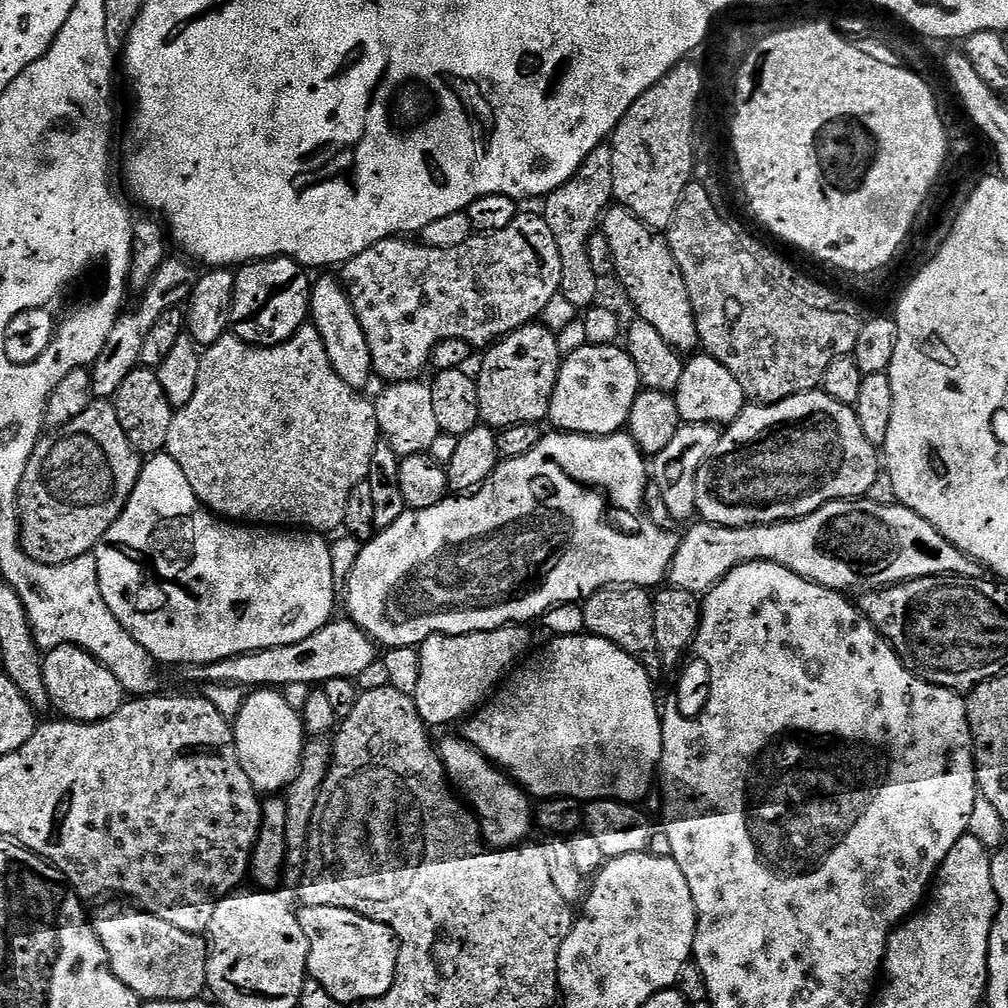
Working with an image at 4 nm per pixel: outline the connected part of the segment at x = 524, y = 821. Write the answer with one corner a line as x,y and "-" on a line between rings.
452,752
446,756
446,767
452,774
456,774
460,768
461,774
468,776
468,780
472,784
480,784
484,780
484,785
473,794
473,805
471,804
475,815
482,821
483,839
487,843
489,840
492,843
489,845
496,850
527,841
529,839
528,831
534,828
534,804
533,801
528,801
529,793
515,779
505,775
499,767
493,766
487,759
481,758
479,755
476,756
468,756
460,764
459,754

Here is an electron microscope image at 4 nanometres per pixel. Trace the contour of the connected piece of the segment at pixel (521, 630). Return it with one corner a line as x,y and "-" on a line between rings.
523,623
507,624
494,630
453,636
448,632
439,632
436,636
426,638
418,648
421,677
418,678
414,693
416,705
425,721
432,726
452,724
455,720
463,721
469,714
475,713
497,691
509,669
531,646
532,632
528,628
531,627

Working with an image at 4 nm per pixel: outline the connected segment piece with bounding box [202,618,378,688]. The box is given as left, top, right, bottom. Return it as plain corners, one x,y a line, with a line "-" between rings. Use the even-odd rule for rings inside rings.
333,618
323,624
310,638
284,646
262,648
246,652
241,656
230,656
224,660
205,663
202,670
208,680
214,680
218,686
287,686
289,684
307,684
320,686
324,680
336,680
339,676
357,678
378,658
378,644
363,628
351,619

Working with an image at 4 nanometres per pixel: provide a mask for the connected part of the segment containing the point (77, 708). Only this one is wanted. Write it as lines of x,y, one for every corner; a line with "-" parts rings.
60,644
51,649
50,656
56,659
56,684
54,680
54,700
60,703
65,717
80,720
105,720
114,715
126,702
126,693
118,678
104,665
97,656
93,656
87,648
80,648
77,644

